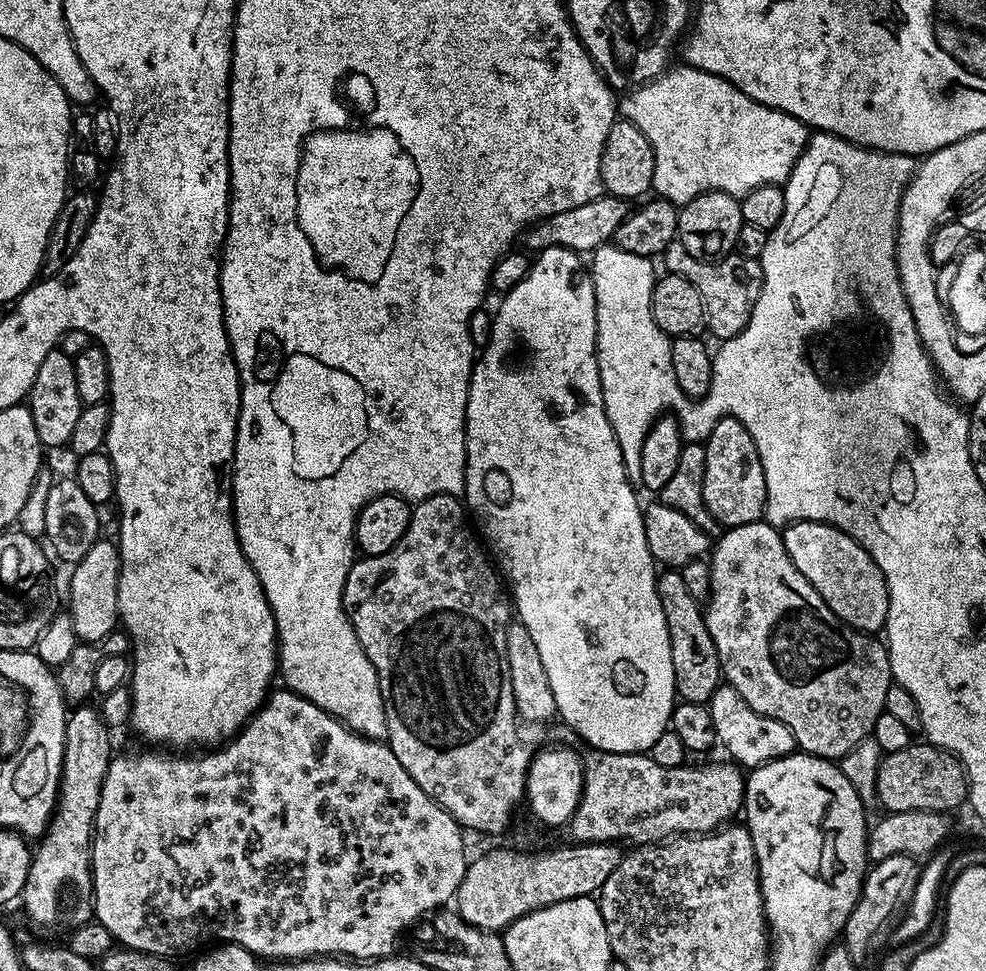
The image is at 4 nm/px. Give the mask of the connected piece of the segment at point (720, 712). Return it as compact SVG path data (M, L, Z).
M721 683L707 702L710 718L714 718L716 743L728 751L727 759L735 762L741 769L751 770L766 762L774 762L783 756L790 756L797 751L796 739L791 730L774 718L750 710L750 706L736 693L728 683Z

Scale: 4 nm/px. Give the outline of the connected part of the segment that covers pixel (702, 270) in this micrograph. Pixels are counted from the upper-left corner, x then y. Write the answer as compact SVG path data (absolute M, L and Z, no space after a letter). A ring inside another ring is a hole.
M673 242L662 253L663 260L668 272L686 278L686 282L694 282L694 290L702 294L707 331L709 333L712 331L720 342L727 342L730 338L734 338L748 325L764 285L764 271L759 260L739 254L729 254L720 260L699 260L679 242Z

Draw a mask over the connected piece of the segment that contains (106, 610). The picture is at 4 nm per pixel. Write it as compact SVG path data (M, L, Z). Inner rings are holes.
M101 538L90 546L86 558L82 558L71 569L72 577L68 580L68 608L67 615L72 617L74 634L81 644L99 645L109 634L117 631L120 624L120 611L118 610L118 578L120 577L120 549L107 538Z

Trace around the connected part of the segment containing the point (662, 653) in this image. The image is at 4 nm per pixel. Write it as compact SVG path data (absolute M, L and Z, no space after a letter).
M544 248L531 261L531 268L525 277L509 292L503 293L501 300L504 301L494 311L488 342L479 349L472 366L472 377L468 380L468 405L464 419L468 457L463 499L478 528L480 523L482 536L484 531L487 551L494 557L503 579L510 585L510 596L519 623L530 630L530 638L534 638L534 646L538 646L542 666L546 666L546 678L550 678L550 690L554 690L559 719L564 719L592 748L600 748L604 752L644 754L670 728L672 710L678 700L674 662L670 658L666 614L656 589L658 564L652 559L647 545L642 504L636 501L636 492L632 489L635 487L624 469L618 438L614 438L614 430L606 418L596 361L596 295L591 271L585 261L583 264L580 260L583 260L581 253L571 252L568 248Z

